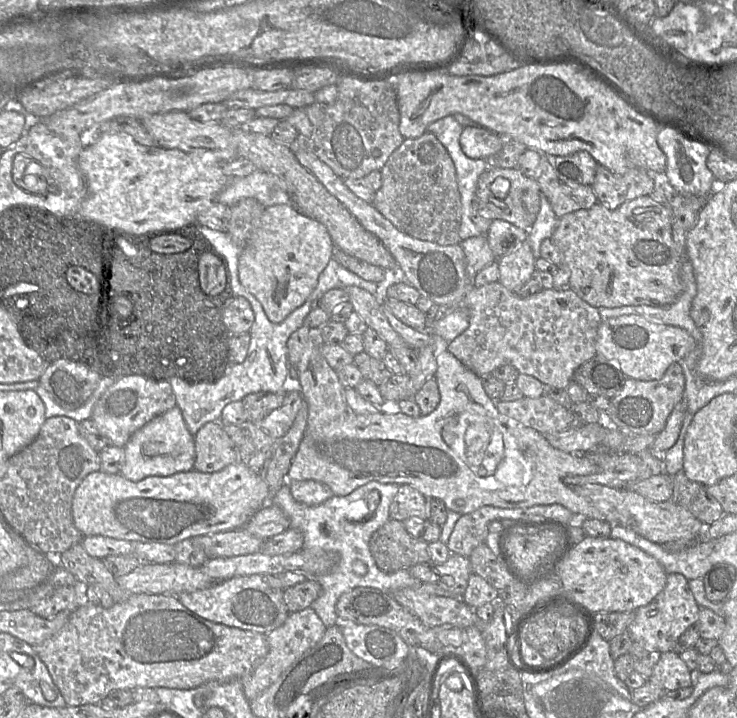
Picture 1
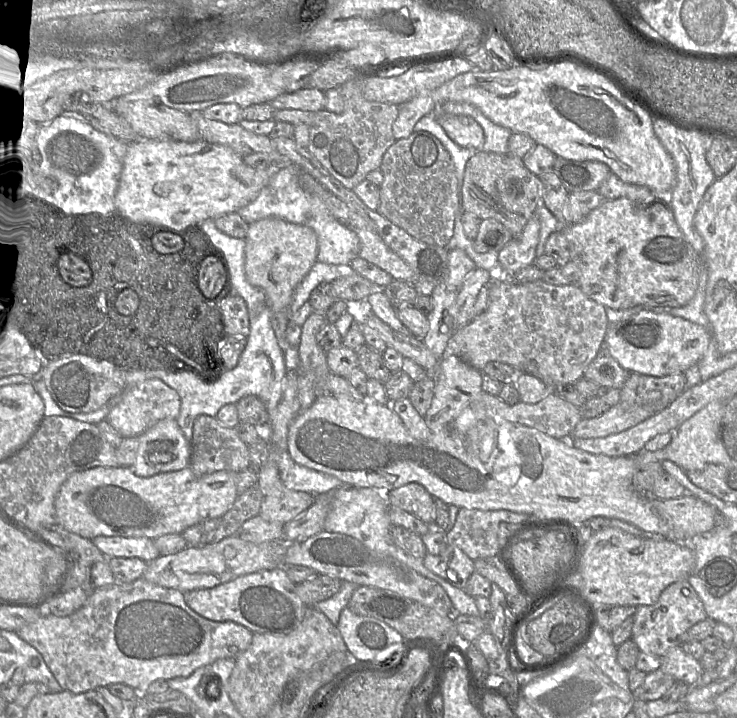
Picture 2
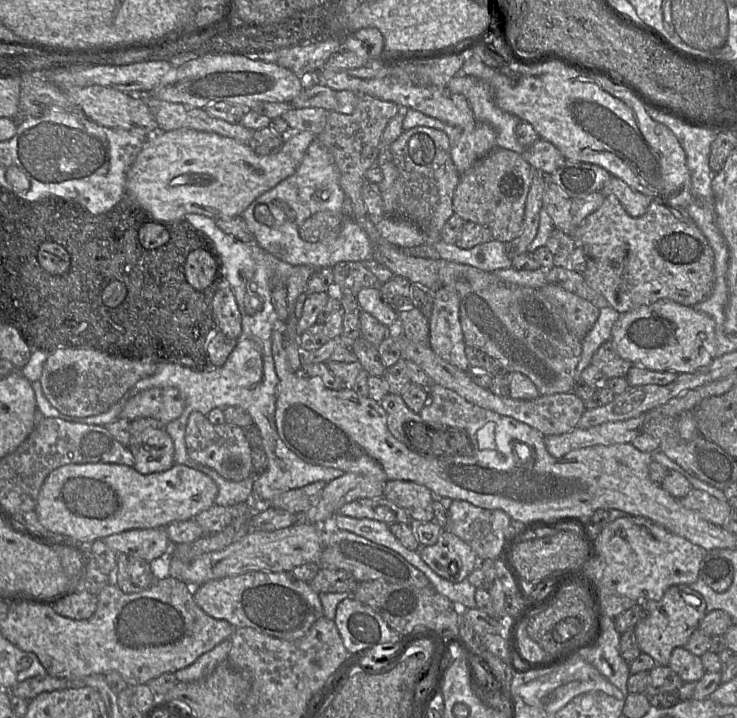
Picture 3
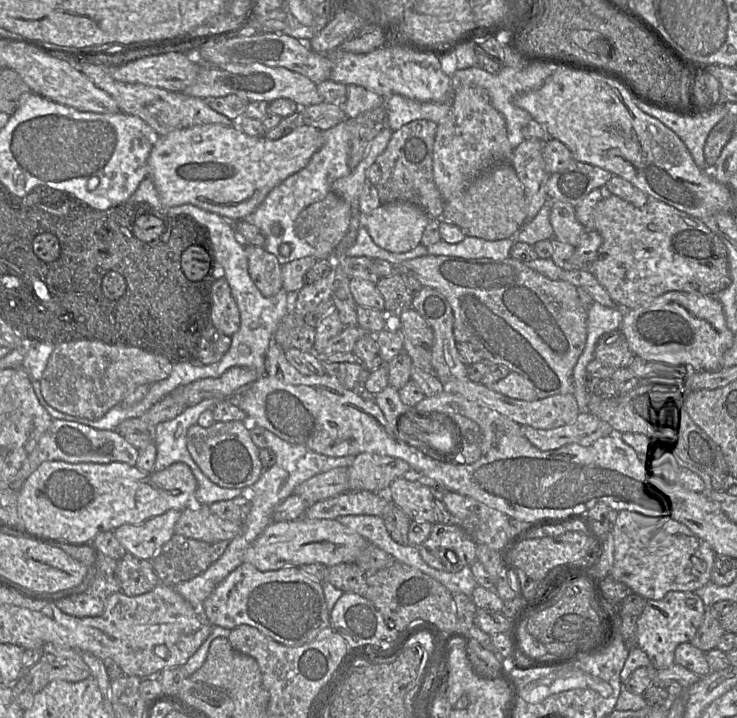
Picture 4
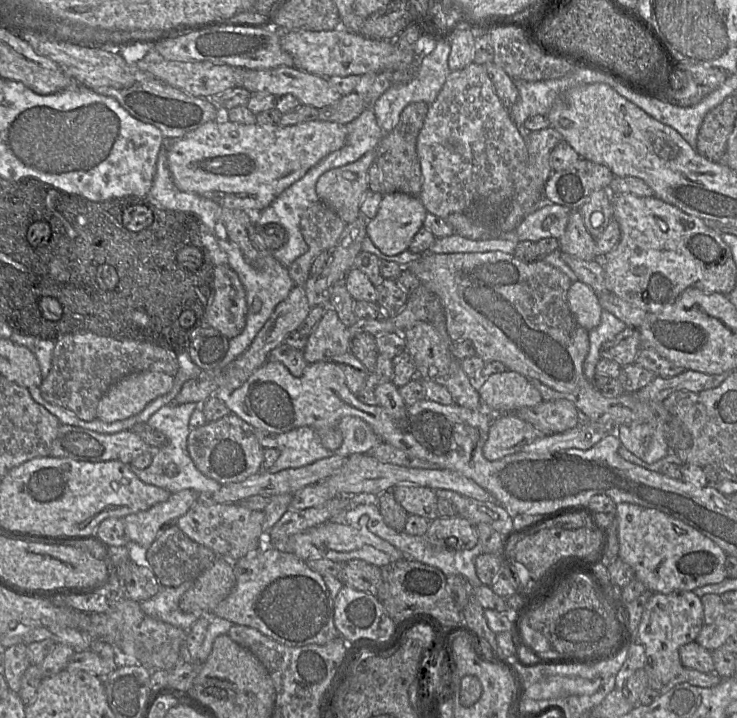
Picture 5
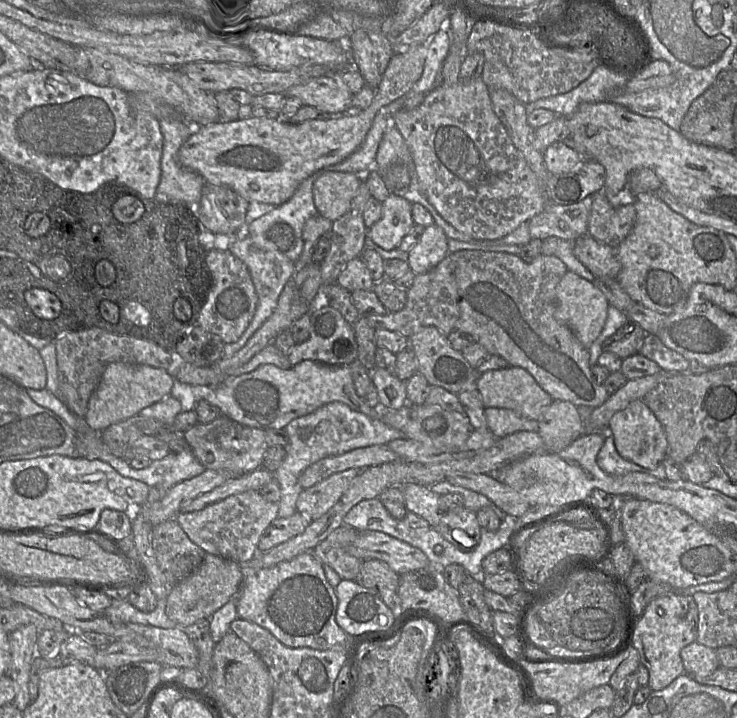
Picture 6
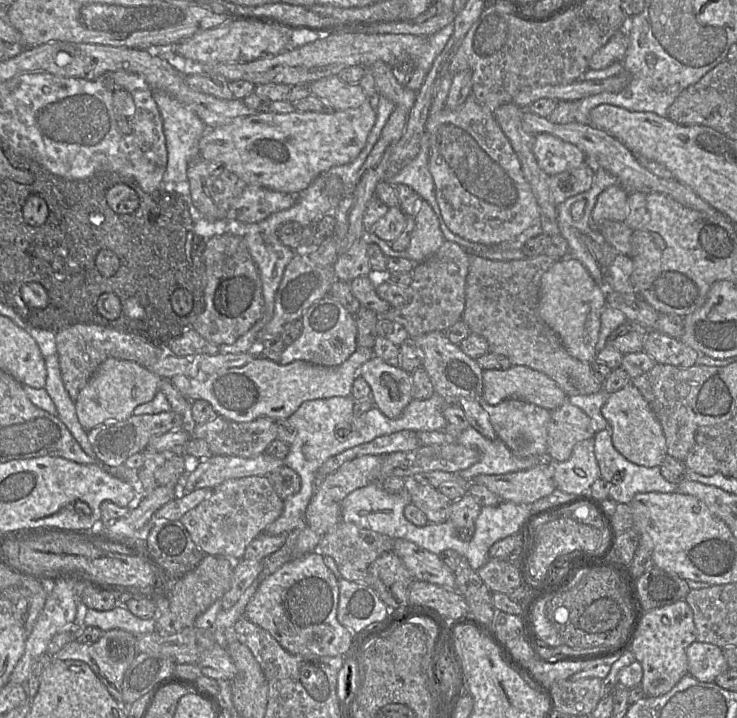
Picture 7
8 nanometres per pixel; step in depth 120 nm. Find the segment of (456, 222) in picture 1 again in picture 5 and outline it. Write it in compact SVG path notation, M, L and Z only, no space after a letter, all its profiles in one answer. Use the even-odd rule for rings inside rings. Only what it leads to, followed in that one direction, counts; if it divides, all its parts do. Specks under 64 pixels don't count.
M425 102L407 105L400 114L397 125L386 133L376 148L376 164L380 172L380 192L382 195L402 192L418 197L423 178L416 151L417 137L423 127L429 106Z

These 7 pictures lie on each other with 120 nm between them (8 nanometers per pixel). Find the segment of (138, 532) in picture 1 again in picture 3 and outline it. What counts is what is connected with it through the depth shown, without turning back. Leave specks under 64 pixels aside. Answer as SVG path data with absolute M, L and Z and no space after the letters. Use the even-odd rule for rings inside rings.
M68 464L48 475L40 489L35 512L39 522L48 531L88 547L95 540L127 530L167 527L172 522L194 519L215 504L217 493L218 486L209 476L181 464L147 475L121 464Z

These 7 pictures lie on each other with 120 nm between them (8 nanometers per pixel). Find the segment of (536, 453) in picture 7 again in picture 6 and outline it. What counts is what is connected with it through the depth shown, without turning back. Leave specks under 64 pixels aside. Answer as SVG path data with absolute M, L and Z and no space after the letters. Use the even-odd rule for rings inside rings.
M486 407L485 415L488 429L497 438L503 438L518 431L538 432L538 420L525 418L510 409Z

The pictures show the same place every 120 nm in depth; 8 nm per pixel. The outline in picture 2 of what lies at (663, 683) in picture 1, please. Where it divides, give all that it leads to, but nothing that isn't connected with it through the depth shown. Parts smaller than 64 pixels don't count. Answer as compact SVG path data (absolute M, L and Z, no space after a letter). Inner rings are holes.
M681 645L669 649L660 658L660 667L664 673L671 675L676 682L694 686L703 669L700 662L686 653Z

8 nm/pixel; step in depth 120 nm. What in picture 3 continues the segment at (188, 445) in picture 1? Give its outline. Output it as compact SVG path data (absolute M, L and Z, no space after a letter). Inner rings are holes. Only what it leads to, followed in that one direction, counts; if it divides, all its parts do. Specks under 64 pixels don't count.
M164 428L151 431L132 452L133 468L142 475L163 472L175 465L173 440Z

